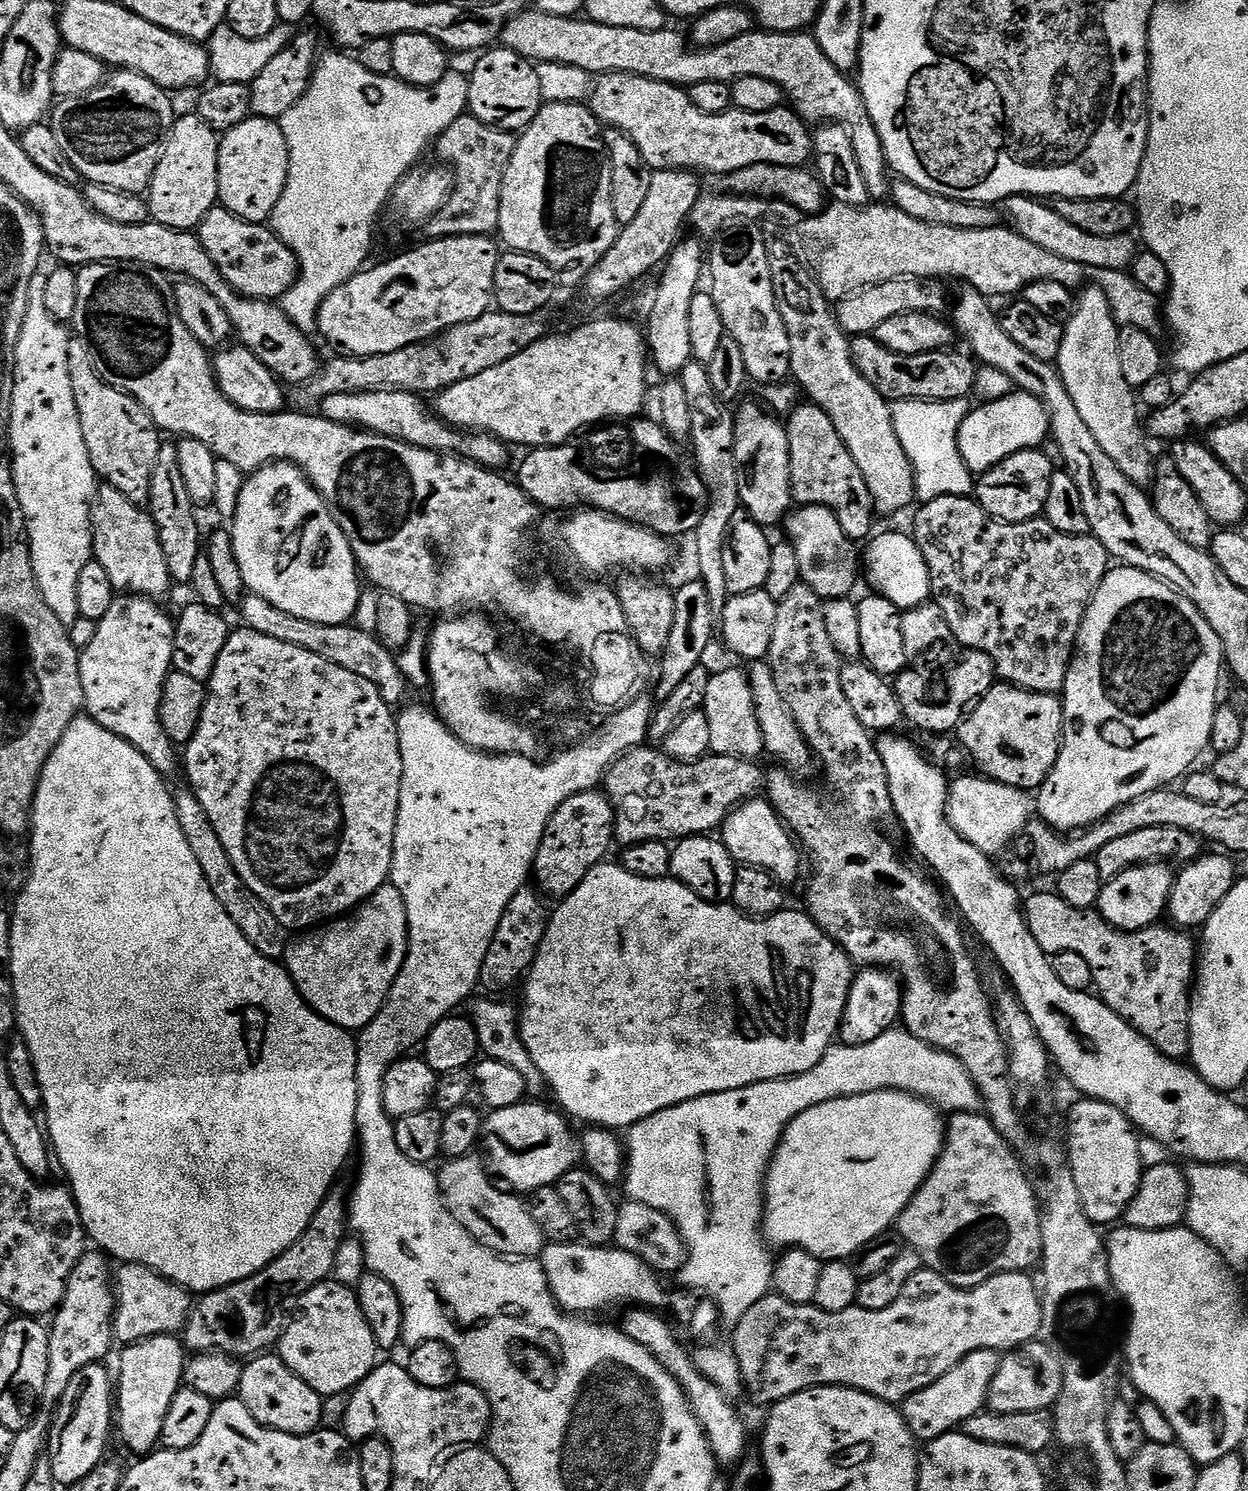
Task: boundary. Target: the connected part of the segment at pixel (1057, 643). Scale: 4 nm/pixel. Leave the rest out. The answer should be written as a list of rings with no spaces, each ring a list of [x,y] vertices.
[[[943,496],[933,500],[923,501],[915,509],[916,521],[910,529],[911,535],[916,541],[922,558],[926,558],[926,566],[930,570],[930,582],[932,583],[931,599],[940,607],[946,618],[946,626],[952,631],[951,639],[961,644],[961,649],[973,652],[985,652],[990,654],[990,662],[994,662],[997,677],[1003,683],[1013,684],[1016,688],[1025,688],[1027,692],[1063,693],[1064,683],[1068,668],[1072,664],[1072,654],[1076,646],[1076,635],[1084,621],[1084,615],[1088,612],[1088,604],[1092,596],[1103,582],[1104,576],[1110,571],[1110,557],[1106,546],[1097,536],[1071,536],[1062,534],[1062,530],[1054,530],[1050,522],[1043,518],[1027,520],[1021,524],[1008,524],[1004,520],[996,520],[975,499],[966,496]]]

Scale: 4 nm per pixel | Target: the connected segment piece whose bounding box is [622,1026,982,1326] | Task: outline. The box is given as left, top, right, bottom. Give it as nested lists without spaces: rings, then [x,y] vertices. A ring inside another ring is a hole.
[[[897,1026],[886,1034],[882,1034],[882,1038],[874,1038],[874,1042],[866,1042],[866,1046],[846,1046],[845,1044],[837,1043],[828,1049],[828,1053],[824,1055],[822,1062],[818,1062],[818,1066],[810,1066],[810,1070],[806,1070],[797,1076],[774,1078],[766,1082],[742,1086],[738,1090],[722,1090],[718,1094],[706,1094],[702,1098],[687,1100],[678,1106],[662,1110],[658,1114],[633,1124],[631,1128],[627,1129],[626,1167],[622,1177],[622,1188],[628,1191],[626,1193],[627,1199],[637,1200],[646,1206],[654,1206],[654,1210],[662,1210],[662,1214],[666,1214],[676,1223],[676,1228],[680,1232],[680,1237],[684,1240],[684,1245],[688,1251],[688,1261],[680,1269],[678,1279],[686,1287],[693,1288],[693,1290],[688,1290],[691,1290],[693,1293],[701,1292],[699,1294],[701,1297],[711,1300],[715,1304],[719,1319],[723,1323],[725,1320],[728,1326],[735,1326],[742,1318],[742,1314],[746,1314],[746,1310],[750,1310],[750,1306],[754,1306],[754,1302],[758,1302],[763,1296],[767,1296],[773,1291],[772,1270],[774,1267],[774,1256],[771,1256],[773,1253],[770,1251],[762,1231],[764,1227],[764,1179],[768,1177],[768,1167],[772,1161],[772,1156],[776,1153],[776,1147],[780,1144],[780,1138],[786,1130],[786,1126],[794,1118],[798,1118],[798,1114],[802,1114],[822,1102],[837,1100],[840,1096],[861,1096],[867,1092],[909,1092],[911,1096],[917,1096],[928,1101],[929,1104],[934,1105],[944,1114],[980,1112],[982,1108],[979,1086],[972,1081],[966,1066],[962,1066],[962,1062],[958,1062],[958,1058],[954,1054],[943,1052],[941,1048],[930,1046],[926,1042],[922,1042],[922,1038],[914,1038],[914,1034],[910,1034],[907,1028]]]

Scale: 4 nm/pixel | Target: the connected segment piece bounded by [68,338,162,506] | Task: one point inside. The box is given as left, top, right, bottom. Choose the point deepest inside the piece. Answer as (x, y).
(123, 442)

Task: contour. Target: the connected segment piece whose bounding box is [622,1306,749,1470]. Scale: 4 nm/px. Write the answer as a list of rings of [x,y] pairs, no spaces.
[[[633,1307],[624,1316],[622,1331],[627,1334],[638,1346],[646,1346],[654,1358],[658,1358],[661,1366],[679,1382],[684,1389],[684,1397],[688,1400],[688,1409],[694,1414],[694,1418],[702,1426],[702,1430],[708,1439],[708,1445],[712,1456],[716,1459],[721,1469],[735,1469],[736,1465],[744,1459],[748,1448],[748,1428],[740,1417],[740,1412],[735,1408],[733,1401],[714,1382],[710,1382],[696,1365],[693,1353],[687,1352],[680,1345],[676,1332],[660,1317],[657,1311]]]

